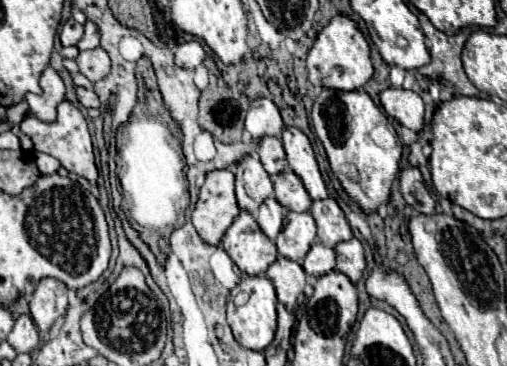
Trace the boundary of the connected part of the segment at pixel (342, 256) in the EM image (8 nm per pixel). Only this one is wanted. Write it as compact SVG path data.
M356 238L336 244L336 270L338 272L346 274L352 282L358 282L364 268L366 268L364 248Z

